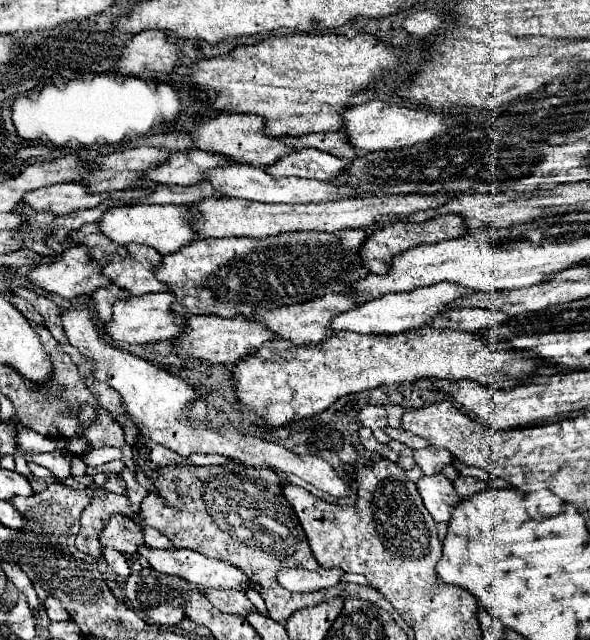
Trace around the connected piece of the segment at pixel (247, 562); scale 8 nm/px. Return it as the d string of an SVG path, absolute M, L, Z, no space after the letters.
M229 459L227 465L173 465L157 469L153 483L159 497L143 499L143 523L159 529L175 547L187 547L211 559L225 559L235 567L241 567L241 571L249 575L249 583L257 583L257 587L261 587L259 595L263 597L271 619L285 623L293 611L313 607L337 595L345 599L367 599L387 613L395 613L391 603L373 587L339 583L337 587L321 589L317 593L291 593L277 583L279 569L317 569L317 561L293 507L281 493L281 483L285 483L285 479L281 479L273 469L245 467L233 459Z

